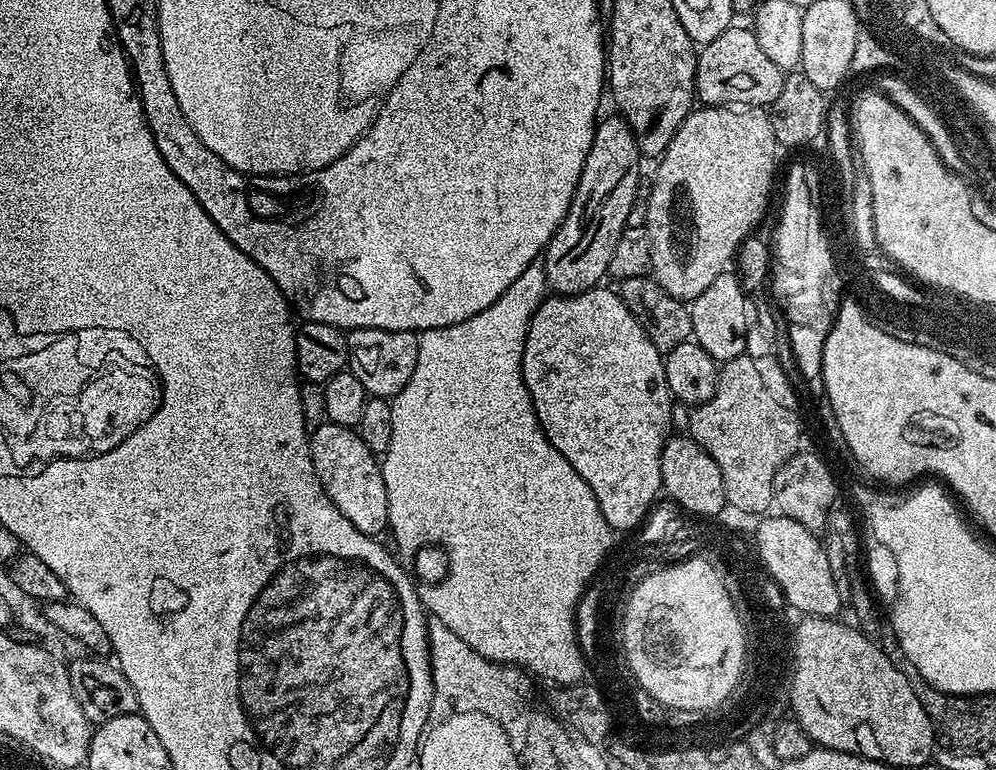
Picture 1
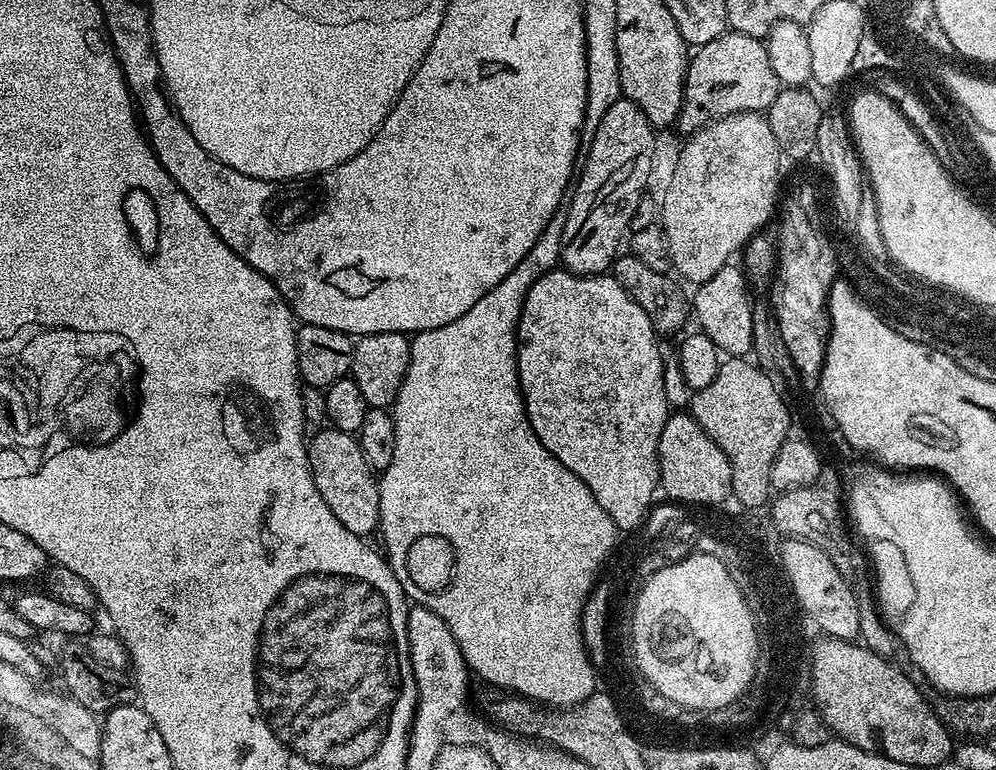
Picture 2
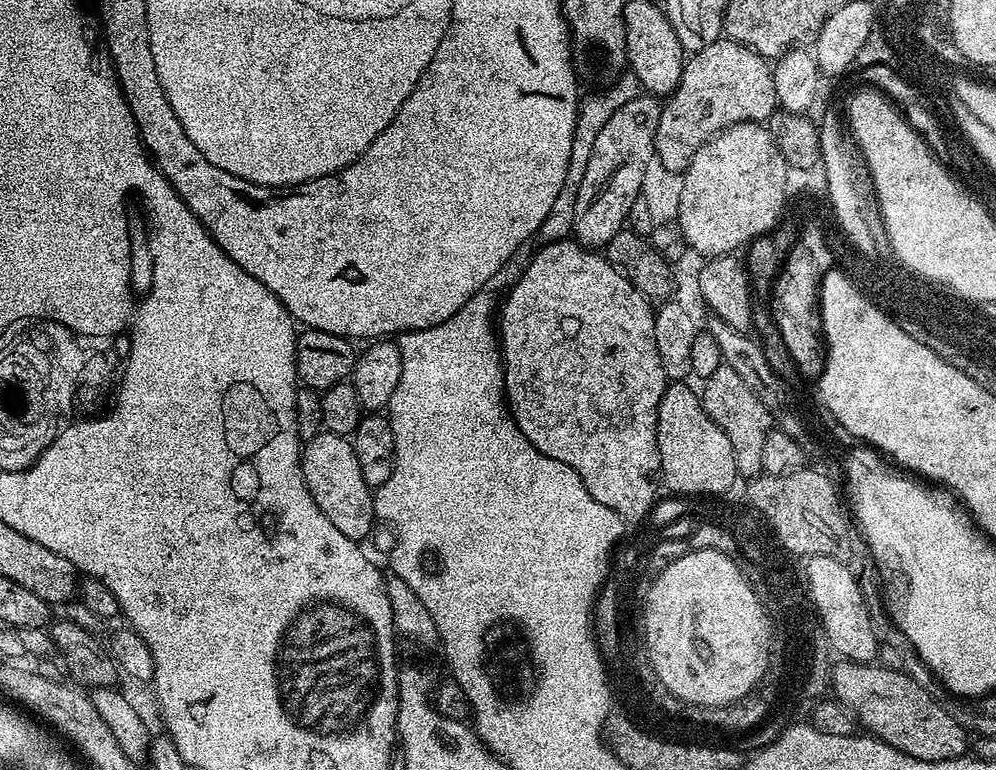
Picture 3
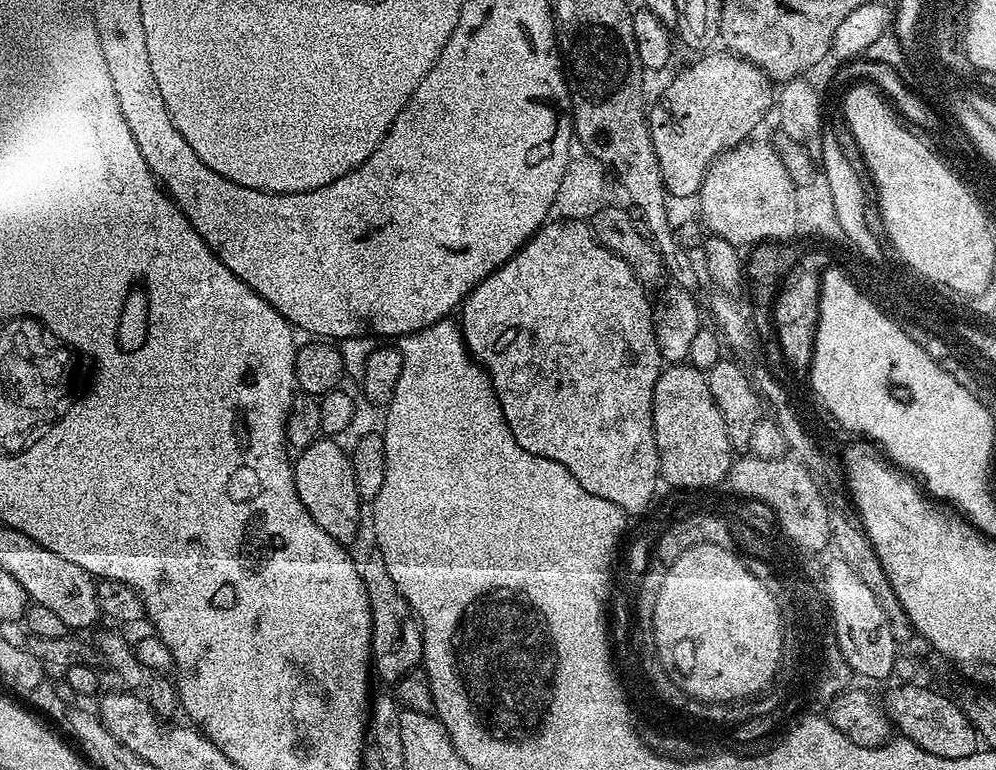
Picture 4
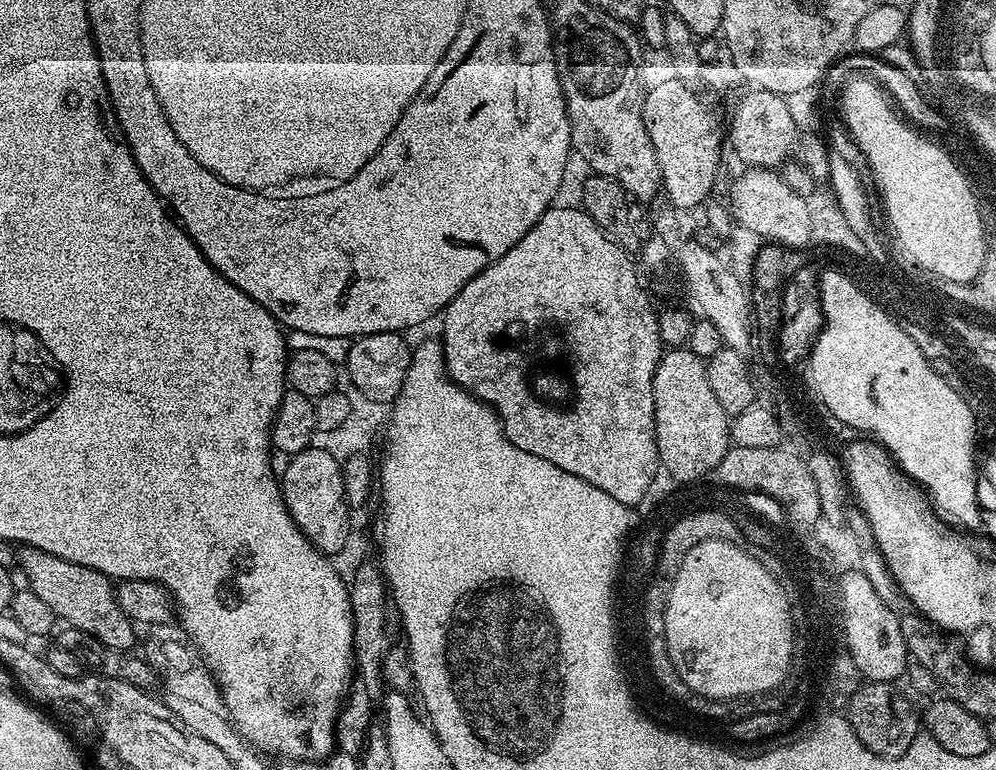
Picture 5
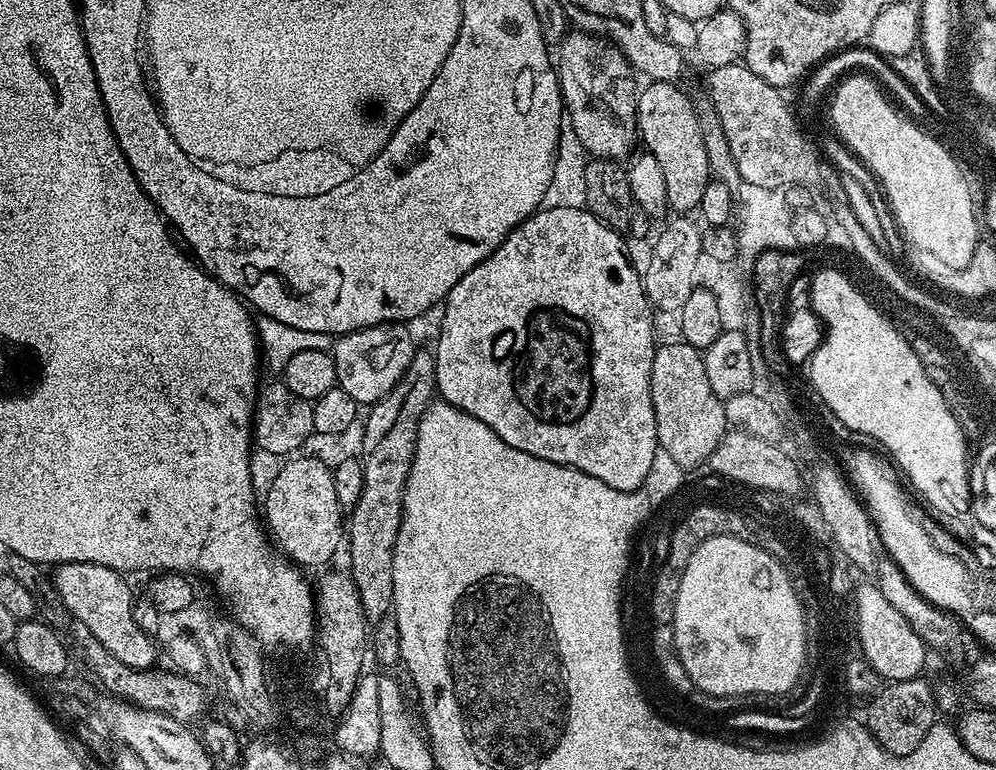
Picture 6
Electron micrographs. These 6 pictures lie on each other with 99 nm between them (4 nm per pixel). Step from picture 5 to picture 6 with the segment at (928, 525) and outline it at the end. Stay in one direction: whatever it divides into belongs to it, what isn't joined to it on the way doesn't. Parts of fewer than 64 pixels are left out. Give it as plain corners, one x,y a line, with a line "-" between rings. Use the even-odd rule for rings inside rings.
845,446
842,450
842,471
866,505
876,533
880,535
883,551
888,551
887,559
900,568
914,592
936,609
957,618
970,614
978,608
978,604
972,604
972,572
968,572
956,556
952,556
952,552
956,552
957,537
948,533
935,515
912,501
913,493
896,481
897,469
875,447
872,448

